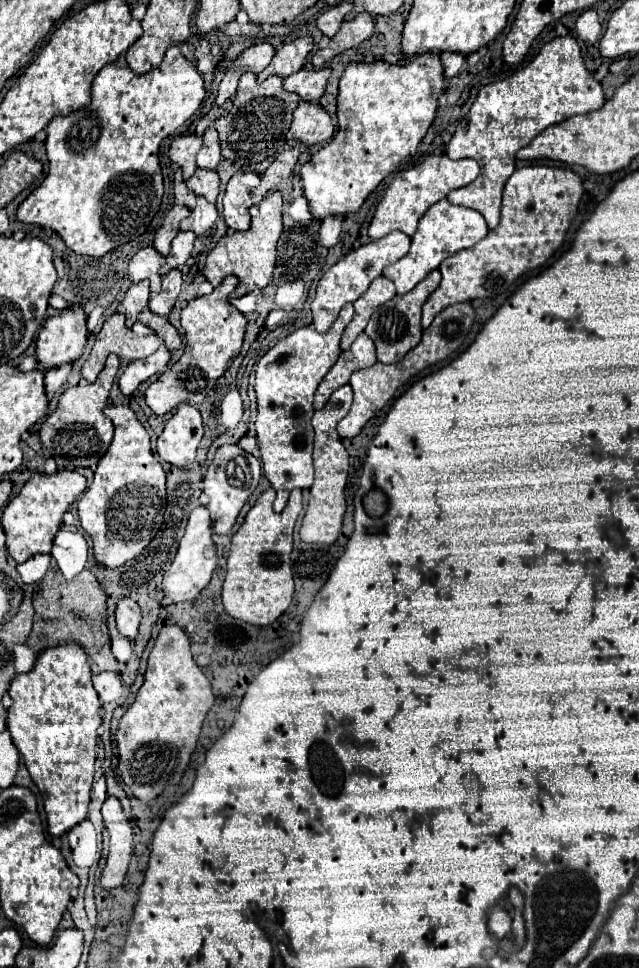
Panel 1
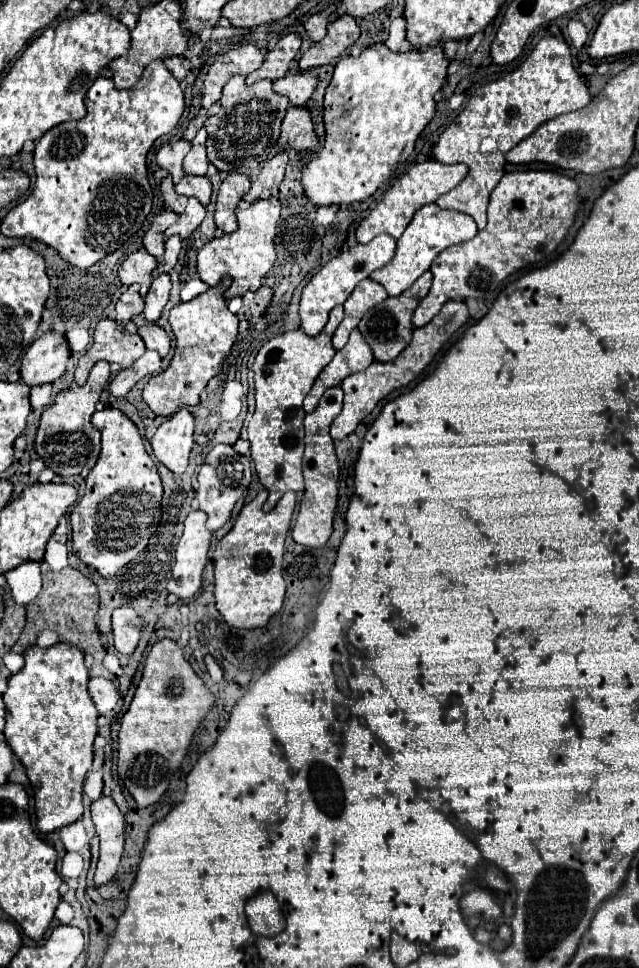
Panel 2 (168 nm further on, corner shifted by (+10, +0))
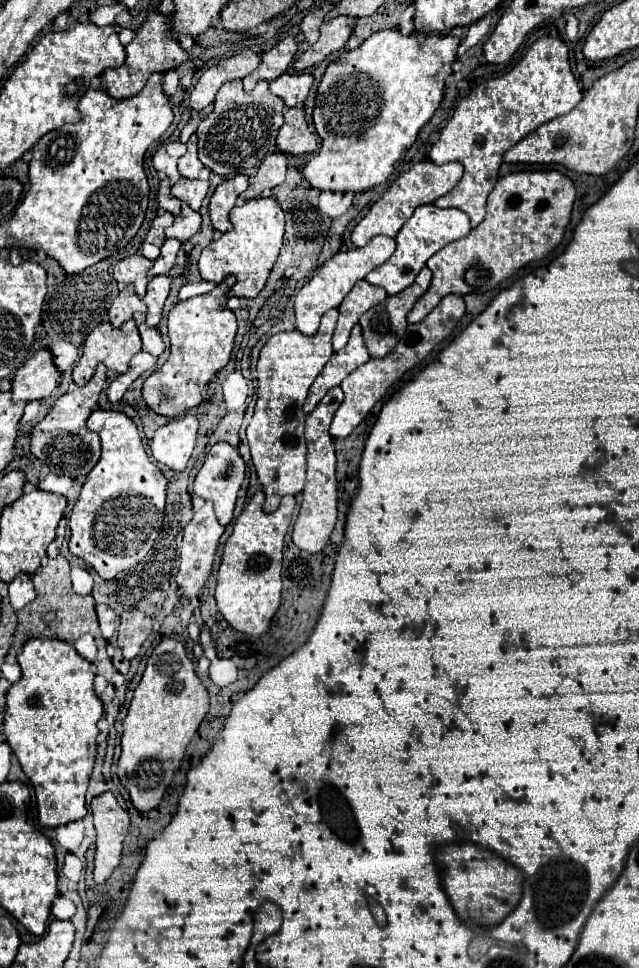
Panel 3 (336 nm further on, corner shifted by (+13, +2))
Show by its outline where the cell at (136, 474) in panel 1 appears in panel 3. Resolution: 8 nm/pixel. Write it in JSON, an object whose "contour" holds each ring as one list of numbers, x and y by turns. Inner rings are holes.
{"contour":[[93,410,87,428,101,436,101,458,87,474,81,496,73,506,69,550,85,560,101,578,113,580,119,572,137,566,153,548,165,514,167,480,149,460,137,426,123,412]]}

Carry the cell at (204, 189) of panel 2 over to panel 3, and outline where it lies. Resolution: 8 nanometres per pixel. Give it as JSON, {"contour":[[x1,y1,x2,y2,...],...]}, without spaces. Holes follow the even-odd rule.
{"contour":[[179,178,179,182,171,188,171,194,183,202,187,202,193,210,201,208,203,198,207,196,207,188,209,182,207,180,187,180,187,178]]}

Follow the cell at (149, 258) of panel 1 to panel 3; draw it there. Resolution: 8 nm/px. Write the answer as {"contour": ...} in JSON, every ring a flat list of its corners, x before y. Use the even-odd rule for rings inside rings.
{"contour":[[133,254,133,256,127,256,123,258,121,262,115,264,113,268,113,276,119,284,133,284,137,294,143,296,145,294,145,286,149,282,147,278,147,270,153,266,151,260,139,256,139,254]]}

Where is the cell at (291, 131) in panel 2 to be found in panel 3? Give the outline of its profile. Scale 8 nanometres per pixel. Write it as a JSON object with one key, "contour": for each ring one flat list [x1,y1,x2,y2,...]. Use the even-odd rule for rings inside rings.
{"contour":[[297,106,297,108,285,110,285,124,279,128,277,148,293,156,301,156,317,150,317,138,309,130,303,108]]}

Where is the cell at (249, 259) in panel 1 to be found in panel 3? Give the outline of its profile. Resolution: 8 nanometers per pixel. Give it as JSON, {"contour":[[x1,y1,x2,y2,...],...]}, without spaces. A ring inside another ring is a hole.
{"contour":[[255,198,245,202,243,206,235,206,231,210,231,224,233,230,225,232,219,240,211,242,199,256,199,272,201,278,207,282,223,282,225,276,233,274,237,276,237,284,231,288,229,296,239,298,255,298,277,262,279,250,283,246,283,234,285,234,285,220,283,210,279,208,275,198]]}

